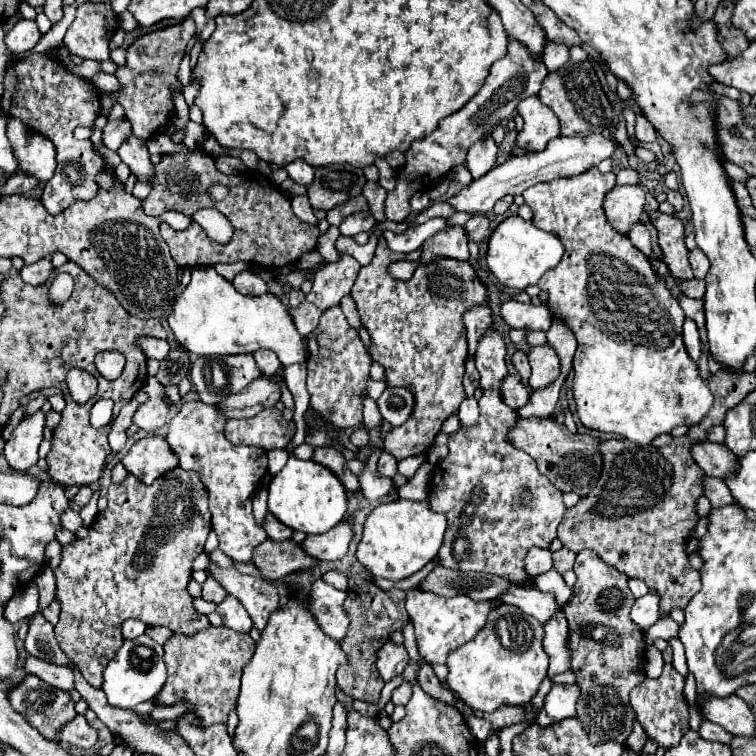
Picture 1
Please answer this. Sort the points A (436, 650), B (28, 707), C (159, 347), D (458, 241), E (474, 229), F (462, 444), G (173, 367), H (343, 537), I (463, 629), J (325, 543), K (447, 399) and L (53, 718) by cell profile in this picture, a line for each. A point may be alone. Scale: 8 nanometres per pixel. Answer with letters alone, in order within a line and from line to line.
A I
B L
C
D
E
F
G
H J
K

